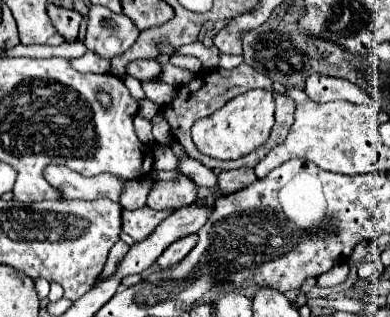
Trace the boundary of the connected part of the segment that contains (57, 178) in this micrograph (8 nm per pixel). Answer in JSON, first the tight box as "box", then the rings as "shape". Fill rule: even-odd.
{"box":[45,165,127,201],"shape":[[[49,165],[45,169],[45,177],[51,185],[55,185],[61,193],[63,193],[63,199],[111,199],[111,201],[119,201],[121,193],[123,193],[123,187],[127,185],[125,179],[121,177],[115,177],[111,173],[103,173],[103,175],[97,175],[97,177],[83,177],[67,167],[59,167],[59,165]]]}

